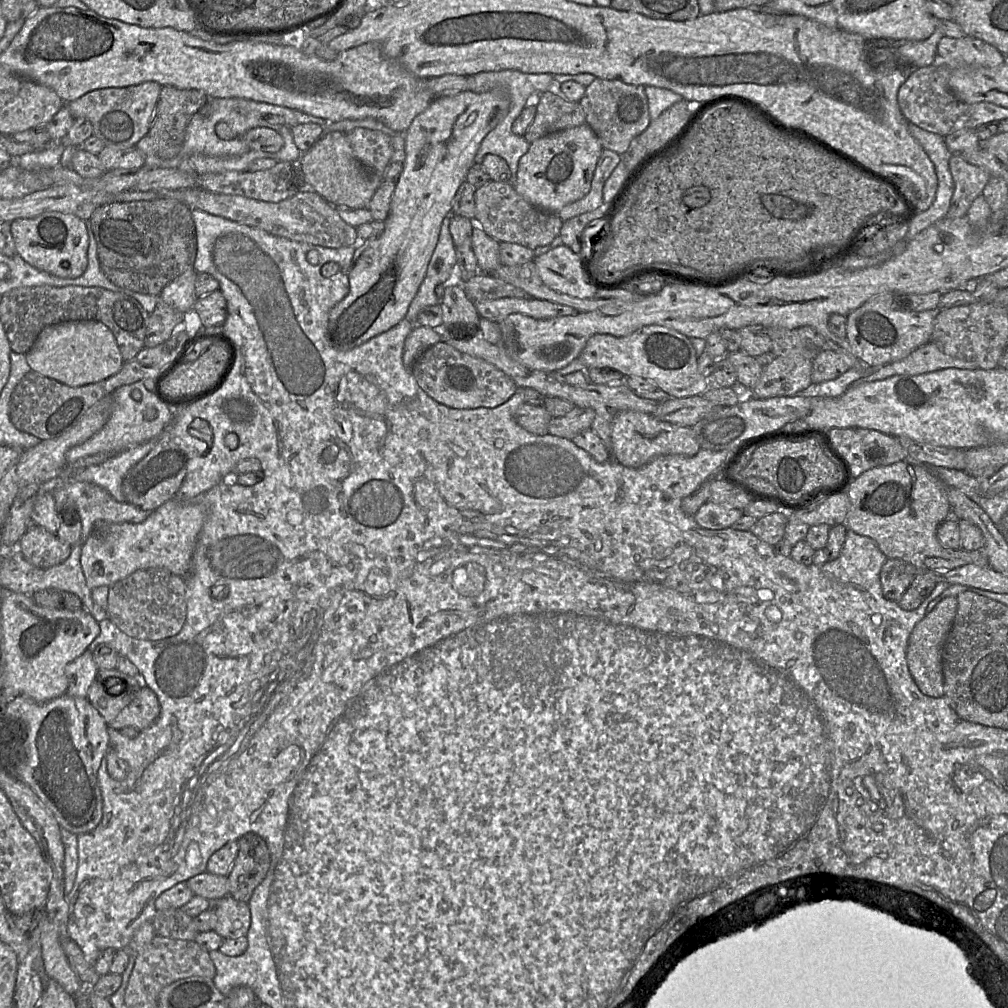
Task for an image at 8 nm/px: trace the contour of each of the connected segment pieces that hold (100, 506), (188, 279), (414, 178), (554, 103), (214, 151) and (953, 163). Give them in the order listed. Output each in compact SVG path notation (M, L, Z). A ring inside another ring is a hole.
M63 477L63 488L75 502L84 539L99 521L141 523L150 514L150 511L117 501L105 489L90 482L77 482Z
M195 271L185 272L162 289L159 299L181 313L192 311L198 298L195 280Z
M492 89L486 92L472 92L461 91L456 95L445 96L442 98L436 98L423 112L418 114L404 133L405 137L405 161L401 174L396 182L396 187L392 196L390 210L387 218L385 219L385 228L383 233L377 238L358 241L356 244L355 253L352 259L351 266L347 272L349 278L349 292L348 294L336 304L329 313L329 320L327 326L328 339L331 345L338 350L351 350L369 339L384 333L397 325L402 319L406 317L409 306L416 296L420 285L422 284L429 261L437 245L441 225L444 218L452 214L453 199L459 188L459 186L466 181L467 173L469 169L477 163L475 161L476 153L480 147L480 144L484 137L493 130L507 115L510 106L510 95L504 89Z
M546 91L537 98L536 114L524 137L531 144L548 134L580 126L585 123L586 116L579 103L567 100L560 93Z
M236 97L209 98L209 104L191 118L186 129L183 147L177 156L180 156L181 161L183 161L193 154L203 154L210 157L241 155L248 152L248 146L244 140L246 132L258 127L267 127L281 135L283 146L273 154L263 152L263 156L257 156L254 160L269 158L294 163L297 166L297 161L302 152L295 145L290 130L290 127L293 127L296 123L300 124L295 118L293 109L287 107ZM220 122L225 122L229 126L233 132L233 138L225 140L216 134L215 128Z
M952 154L949 167L954 180L954 192L947 217L965 217L972 202L983 194L990 176L984 169L967 162L959 154Z

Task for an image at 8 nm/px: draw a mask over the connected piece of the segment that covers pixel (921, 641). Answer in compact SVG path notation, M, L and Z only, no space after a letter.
M954 596L942 598L936 606L921 619L910 634L907 647L907 664L911 676L920 691L933 698L943 697L944 683L942 652L957 613L957 599Z

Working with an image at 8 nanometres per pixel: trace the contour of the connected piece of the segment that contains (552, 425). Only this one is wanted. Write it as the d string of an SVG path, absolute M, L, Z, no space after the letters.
M574 407L563 417L553 417L549 423L549 434L573 440L581 432L591 429L595 419L595 411L591 408Z

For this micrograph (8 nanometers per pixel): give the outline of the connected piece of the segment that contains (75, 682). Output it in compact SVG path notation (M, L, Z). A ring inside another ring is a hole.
M89 648L66 667L67 694L74 697L87 697L88 690L97 677L97 672L98 667L93 652Z

